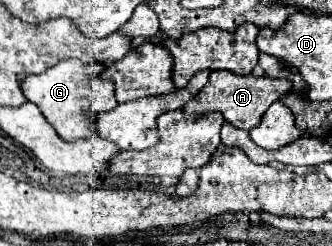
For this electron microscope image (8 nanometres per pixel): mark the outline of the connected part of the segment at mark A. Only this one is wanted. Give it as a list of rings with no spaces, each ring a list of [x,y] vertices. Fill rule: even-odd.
[[[215,70],[209,76],[207,86],[201,88],[201,92],[183,106],[183,114],[185,118],[197,118],[199,114],[205,116],[209,112],[221,112],[223,118],[233,126],[241,130],[251,130],[261,122],[265,110],[289,90],[291,90],[291,82],[285,78],[269,78],[269,76],[255,76],[255,74],[239,76],[229,70]]]

